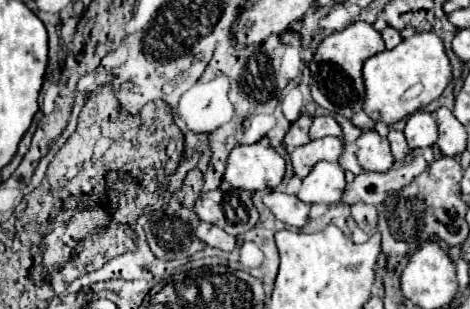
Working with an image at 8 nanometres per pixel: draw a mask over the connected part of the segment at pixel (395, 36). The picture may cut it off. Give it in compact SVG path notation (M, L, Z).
M386 26L380 34L382 34L382 40L384 40L384 44L386 44L386 50L392 50L392 48L396 48L396 46L402 42L400 32L394 30L394 28L390 28L390 26Z

